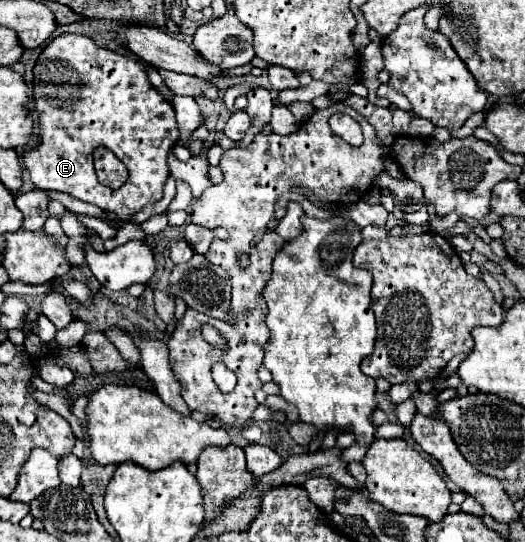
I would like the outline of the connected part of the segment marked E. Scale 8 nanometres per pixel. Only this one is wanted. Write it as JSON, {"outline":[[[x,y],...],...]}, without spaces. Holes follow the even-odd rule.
{"outline":[[[61,34],[43,48],[33,68],[33,76],[43,76],[33,82],[35,112],[39,114],[39,146],[23,152],[21,160],[31,176],[31,182],[41,190],[69,192],[77,200],[99,206],[101,210],[117,214],[121,220],[133,218],[141,208],[163,198],[163,186],[169,178],[169,152],[177,146],[179,126],[175,110],[149,82],[145,64],[119,52],[97,46],[91,38],[81,34]],[[95,148],[109,148],[129,170],[127,182],[119,190],[105,188],[93,168]]]}

